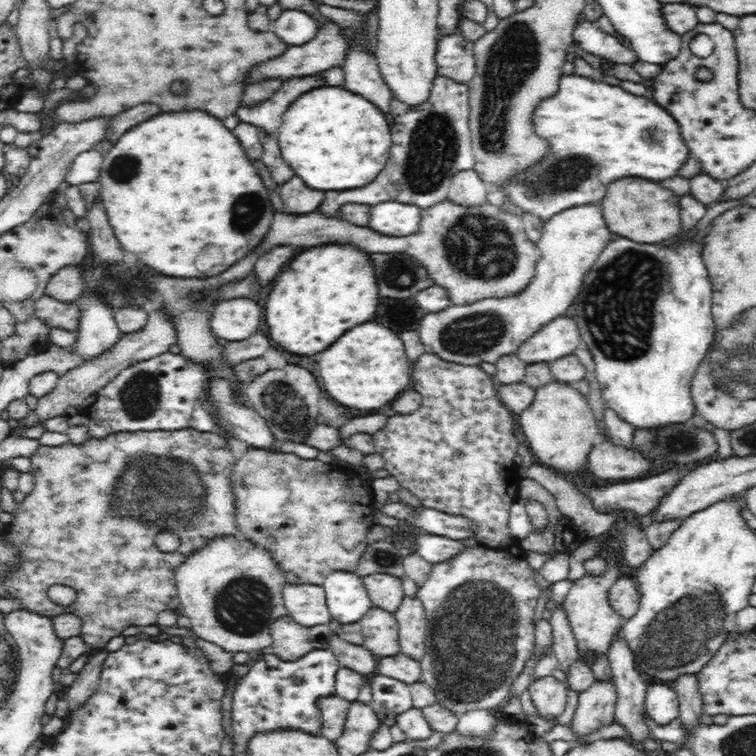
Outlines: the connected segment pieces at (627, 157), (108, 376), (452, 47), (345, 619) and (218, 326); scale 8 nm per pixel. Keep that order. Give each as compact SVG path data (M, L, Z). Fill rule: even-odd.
M564 76L562 80L560 80L560 90L558 90L558 94L556 96L552 96L552 98L548 98L548 100L544 100L544 102L540 102L540 106L536 108L536 112L534 112L534 130L542 136L542 138L546 138L548 142L550 142L550 152L548 152L548 156L546 156L546 160L540 164L540 166L536 166L536 168L532 168L532 170L528 170L526 174L524 172L518 172L520 176L517 176L517 179L508 184L505 188L499 188L500 190L505 190L505 196L507 200L511 200L512 203L516 204L522 208L524 212L531 212L535 214L542 222L546 222L550 220L554 214L558 214L562 212L562 210L566 210L572 206L582 206L583 203L596 203L600 198L604 198L604 194L606 194L606 186L610 184L610 182L616 182L616 180L620 180L620 178L626 178L626 176L638 176L638 178L648 178L648 180L656 180L656 182L660 182L660 180L666 180L666 178L672 178L672 176L676 176L678 174L678 170L684 166L684 158L690 154L686 152L686 146L682 142L681 133L678 134L679 126L676 124L674 117L670 118L670 113L666 114L666 110L662 110L662 106L658 106L656 102L652 102L650 98L644 98L644 96L634 96L634 94L630 94L630 92L626 92L626 90L622 90L622 88L618 88L618 86L610 86L610 84L604 84L604 82L594 82L594 80L590 80L590 78L582 78L582 76Z
M161 305L148 313L148 320L144 328L133 333L124 333L120 340L110 350L100 354L96 360L83 362L82 366L72 368L59 377L58 384L47 395L40 397L33 410L25 418L19 420L21 426L38 426L42 420L59 416L67 407L81 405L88 396L97 392L103 386L115 379L115 376L125 368L153 356L168 353L170 346L176 344L176 331L171 318L167 316Z
M449 35L438 40L435 62L437 74L466 85L477 69L473 43L462 36Z
M334 571L322 584L331 619L342 625L360 622L373 608L362 577L355 572Z
M234 297L218 302L210 318L216 338L235 343L252 336L262 322L262 308L249 297Z

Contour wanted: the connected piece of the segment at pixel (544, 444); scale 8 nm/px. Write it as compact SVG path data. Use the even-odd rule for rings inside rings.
M554 380L535 388L534 400L520 413L519 428L526 436L528 449L540 462L562 474L585 474L586 458L592 447L601 440L596 416L586 396L569 383Z

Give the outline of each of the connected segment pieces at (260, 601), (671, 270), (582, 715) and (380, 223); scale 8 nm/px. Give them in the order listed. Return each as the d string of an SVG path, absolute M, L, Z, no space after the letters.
M240 534L210 540L206 547L197 551L175 570L175 584L183 616L190 619L190 630L194 636L219 646L230 653L248 652L258 654L272 644L271 625L287 616L283 590L287 582L279 565L271 555L258 549Z
M628 238L610 241L586 274L584 283L567 312L577 322L581 339L584 340L584 344L588 347L587 350L592 354L595 362L596 380L601 388L601 396L604 398L606 407L614 410L619 418L631 424L635 429L680 424L680 422L691 421L692 416L696 413L691 395L693 376L706 356L717 332L712 311L713 288L708 271L702 262L701 250L700 242L688 242L688 244L682 244L678 248L656 248L656 245L638 244L638 242L632 242Z
M595 680L590 688L579 693L578 703L569 724L581 739L575 744L588 742L592 734L610 726L615 719L617 692L612 680Z
M396 201L381 202L371 206L367 226L386 236L404 237L418 231L420 218L419 206Z

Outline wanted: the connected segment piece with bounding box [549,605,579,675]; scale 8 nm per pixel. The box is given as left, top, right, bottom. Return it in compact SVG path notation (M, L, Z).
M558 605L550 616L553 634L553 655L558 660L557 673L565 674L569 666L578 660L577 642L572 632L571 625L567 621L566 612Z

